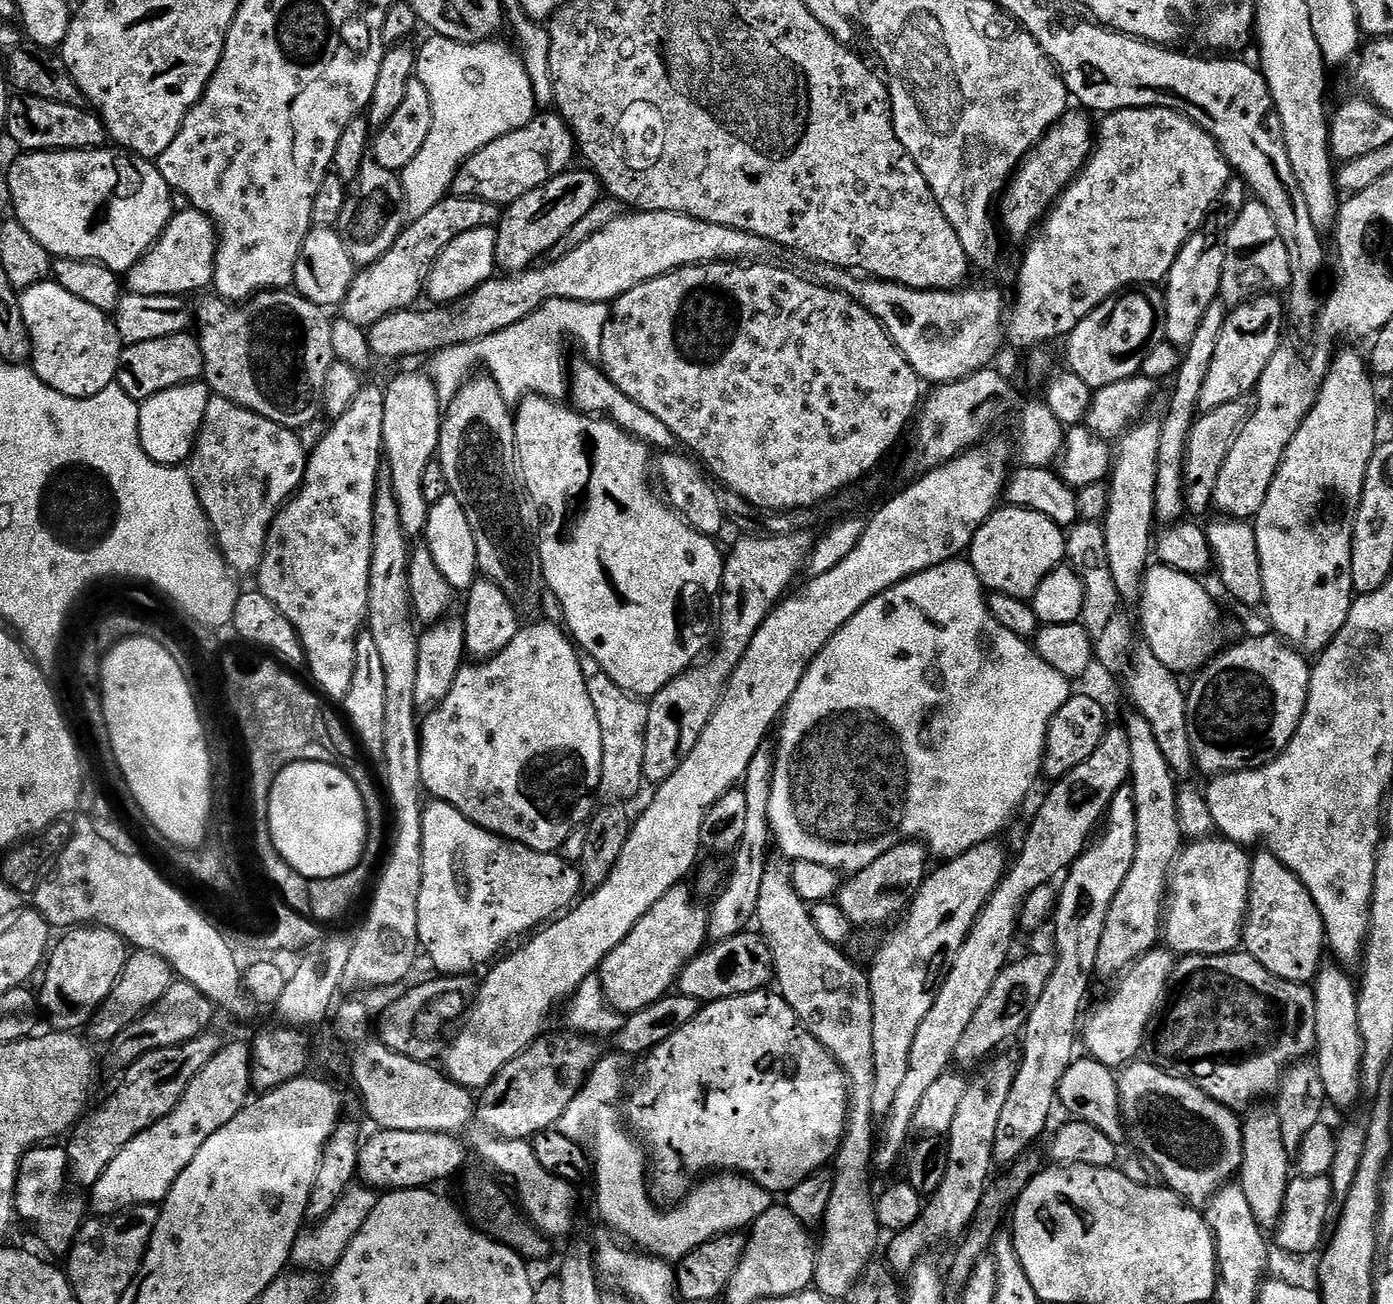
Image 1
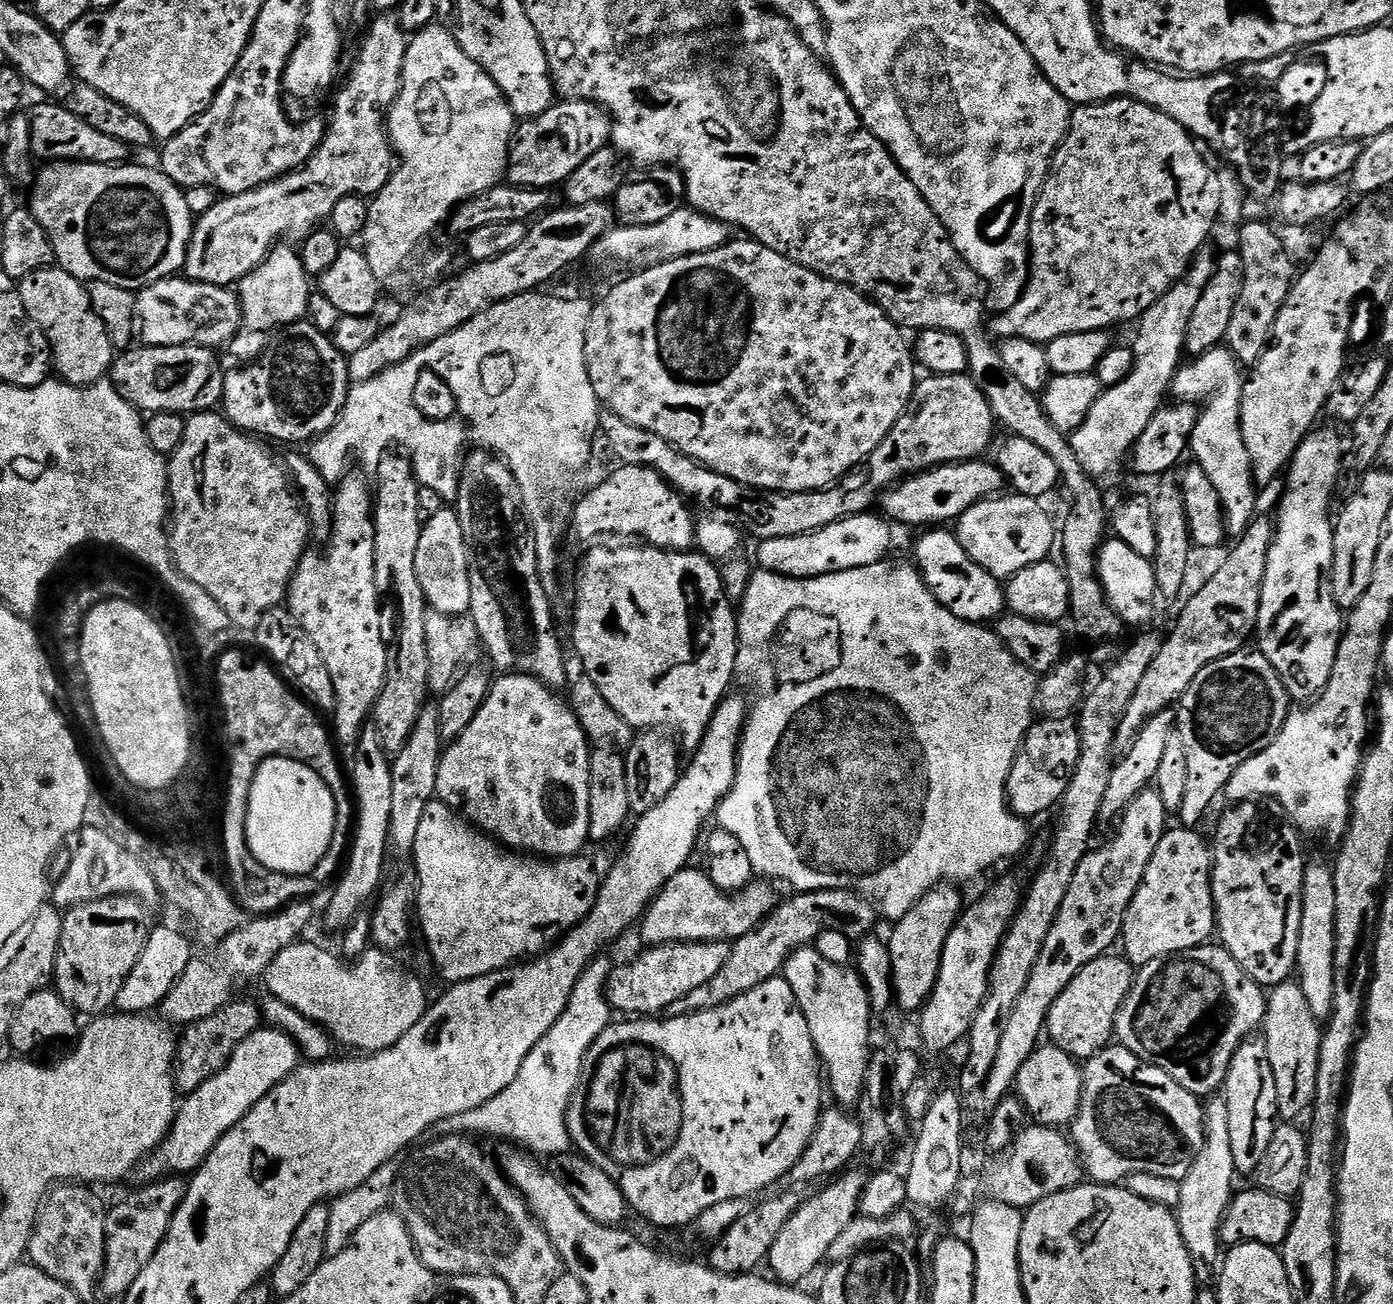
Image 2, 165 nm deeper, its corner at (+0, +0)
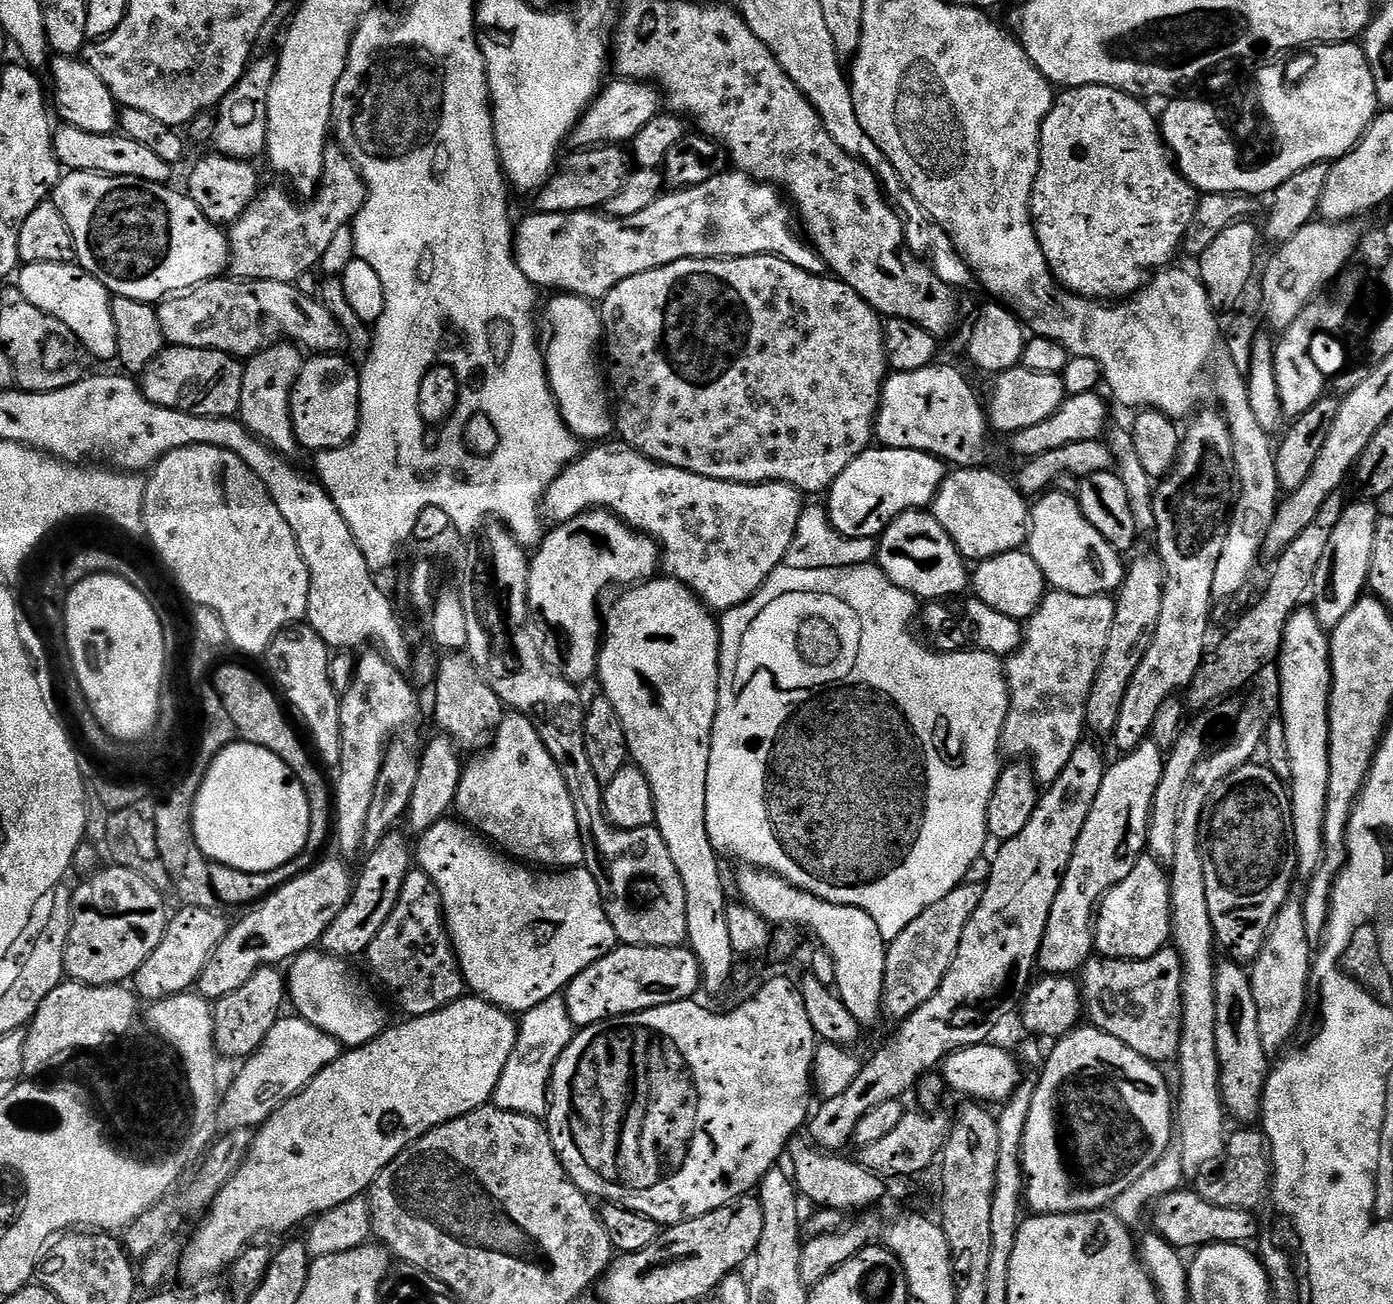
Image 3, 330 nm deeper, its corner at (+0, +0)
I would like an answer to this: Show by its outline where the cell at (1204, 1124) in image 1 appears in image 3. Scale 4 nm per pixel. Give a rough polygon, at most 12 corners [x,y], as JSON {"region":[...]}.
{"region":[[1047,1053],[1022,1138],[1041,1216],[1109,1207],[1174,1144],[1157,1065]]}

